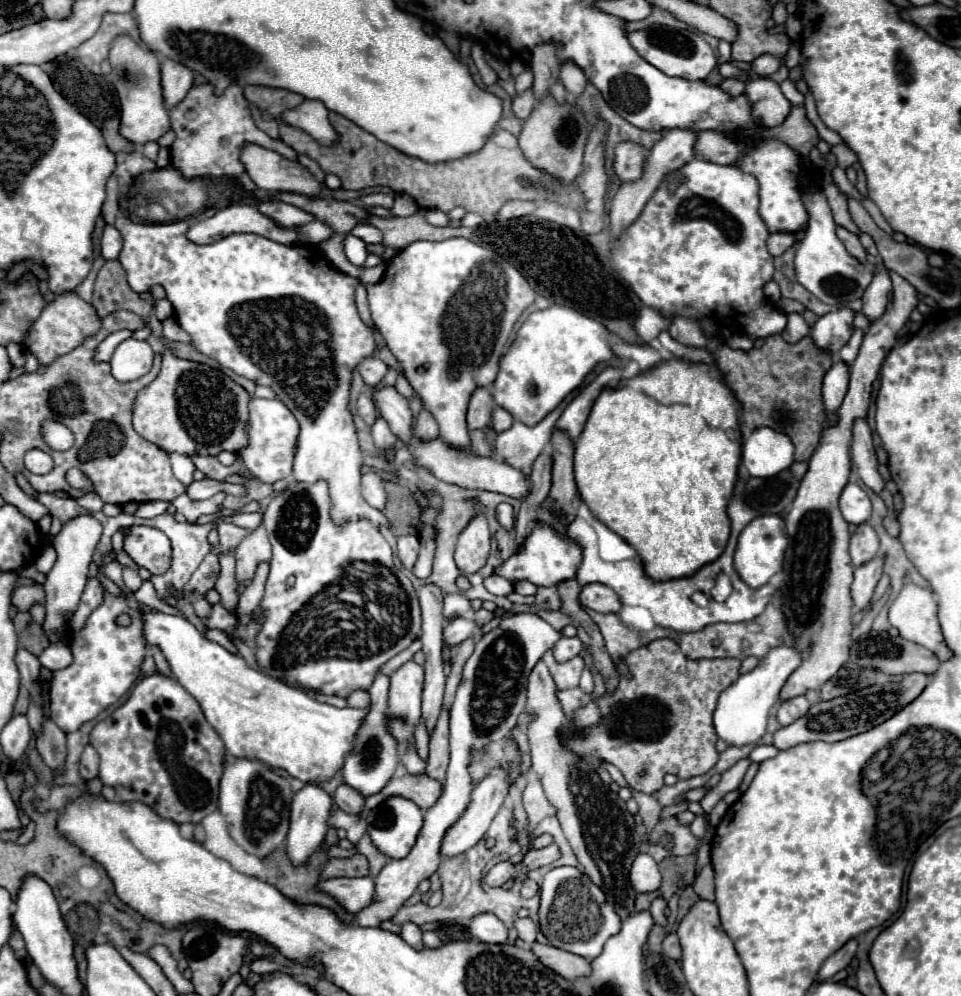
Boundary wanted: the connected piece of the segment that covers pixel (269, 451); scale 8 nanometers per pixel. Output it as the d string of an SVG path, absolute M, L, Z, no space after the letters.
M253 396L250 400L250 442L248 448L238 452L238 456L244 460L244 468L248 474L252 474L252 478L274 484L276 480L288 478L292 474L292 448L296 444L296 438L298 420L282 400L266 400Z

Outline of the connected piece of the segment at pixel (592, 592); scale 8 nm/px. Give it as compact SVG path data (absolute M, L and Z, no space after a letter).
M586 584L580 592L580 602L596 612L618 612L622 608L614 590L604 584Z

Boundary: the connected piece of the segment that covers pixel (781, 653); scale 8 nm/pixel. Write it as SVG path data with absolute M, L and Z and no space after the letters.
M778 646L770 650L754 670L740 674L738 680L732 682L716 702L714 730L718 738L724 740L728 746L744 746L758 742L766 732L770 710L778 704L778 696L786 678L798 666L800 666L800 654L792 646Z

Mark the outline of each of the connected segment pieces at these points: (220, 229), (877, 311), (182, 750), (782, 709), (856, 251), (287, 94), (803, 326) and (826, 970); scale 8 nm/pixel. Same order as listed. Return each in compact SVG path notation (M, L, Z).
M230 204L210 218L194 220L186 236L196 244L212 244L236 232L252 232L286 246L292 246L298 240L294 230L280 228L270 218L260 214L252 204Z
M878 262L874 266L874 280L866 288L866 294L862 296L862 302L864 302L862 312L870 318L870 322L878 320L884 314L890 290L892 290L890 272L886 270L886 266L882 266L882 262Z
M162 674L142 678L130 692L130 698L92 728L90 744L100 754L98 778L104 786L116 790L118 802L142 802L158 816L176 824L198 824L204 816L218 808L218 782L222 776L226 748L216 730L206 722L198 702L194 702L194 698L190 698L190 694L186 694L174 678Z
M796 696L796 698L790 698L790 700L778 704L776 718L782 726L788 726L794 720L798 720L800 716L804 716L808 712L808 708L810 708L810 704L808 704L806 696Z
M842 226L836 228L836 234L838 234L838 238L844 242L846 250L848 250L856 260L860 260L862 264L866 264L866 250L864 250L864 246L860 244L858 236L852 234L852 232L848 232L848 230L842 228Z
M246 86L244 96L248 98L248 102L254 102L258 108L274 114L278 120L286 108L294 108L304 100L296 92L280 90L280 88L268 88L268 86Z
M788 314L788 324L782 332L782 338L790 344L796 344L798 340L802 340L806 334L808 334L808 324L806 320L802 318L802 314Z
M850 940L850 942L846 942L846 946L842 946L838 952L834 952L834 954L822 964L822 968L820 968L820 972L818 972L818 980L830 980L838 970L846 968L846 966L850 964L852 956L856 954L856 946L858 946L858 942L856 942L856 940Z

